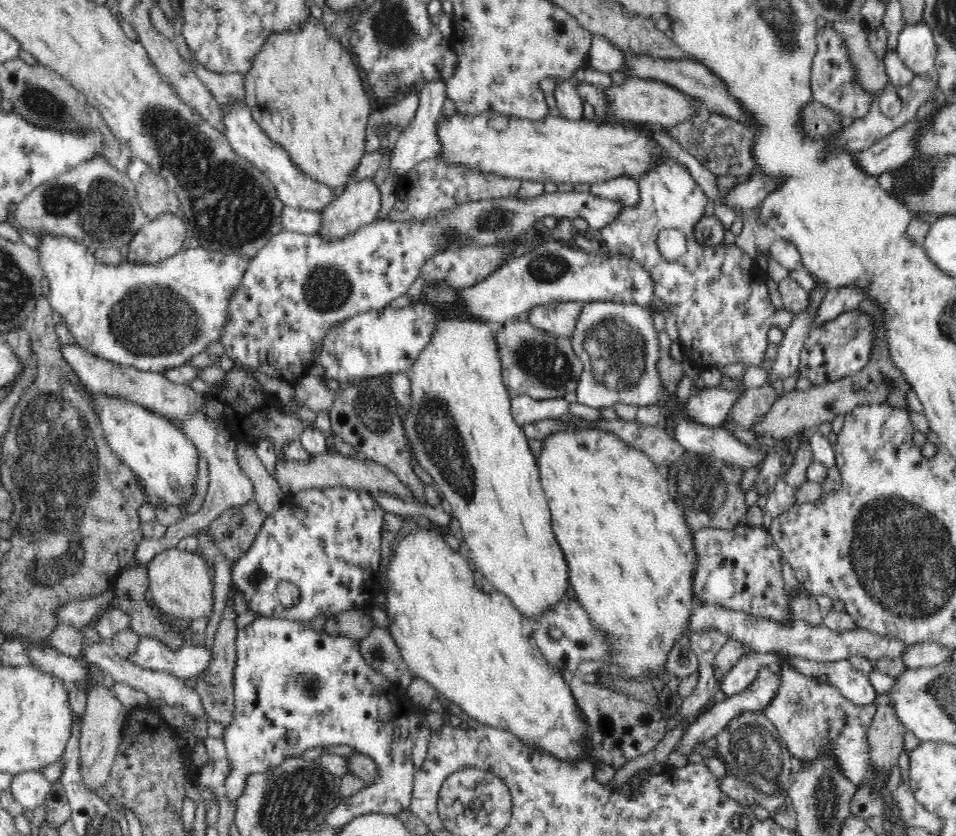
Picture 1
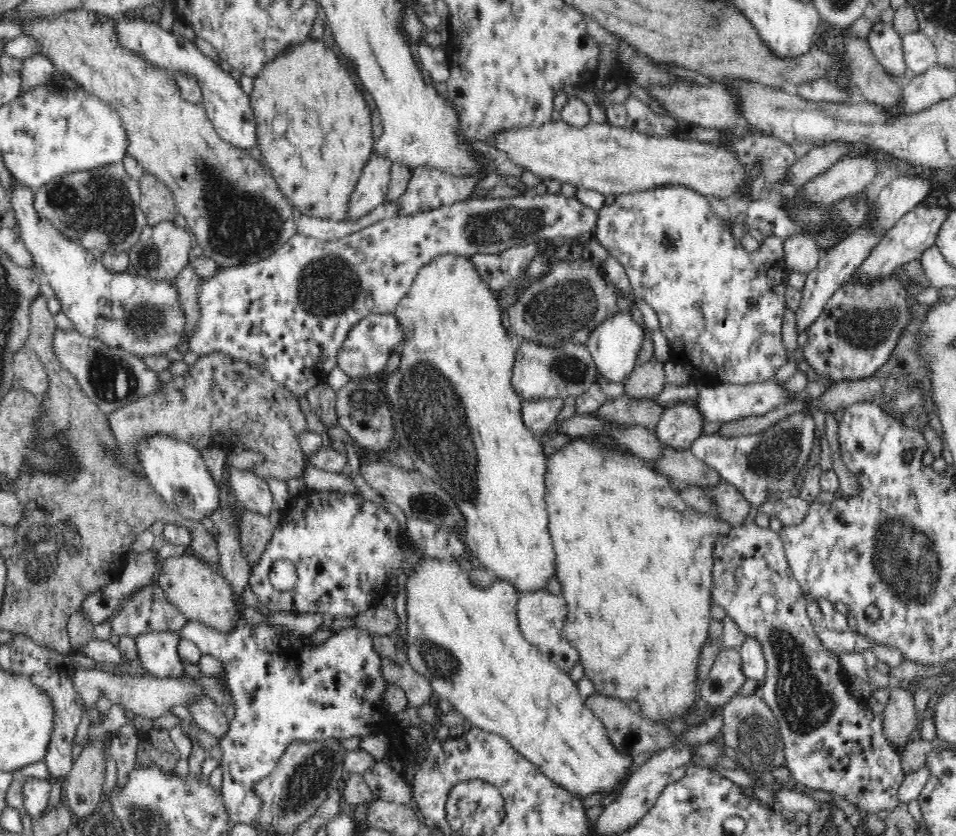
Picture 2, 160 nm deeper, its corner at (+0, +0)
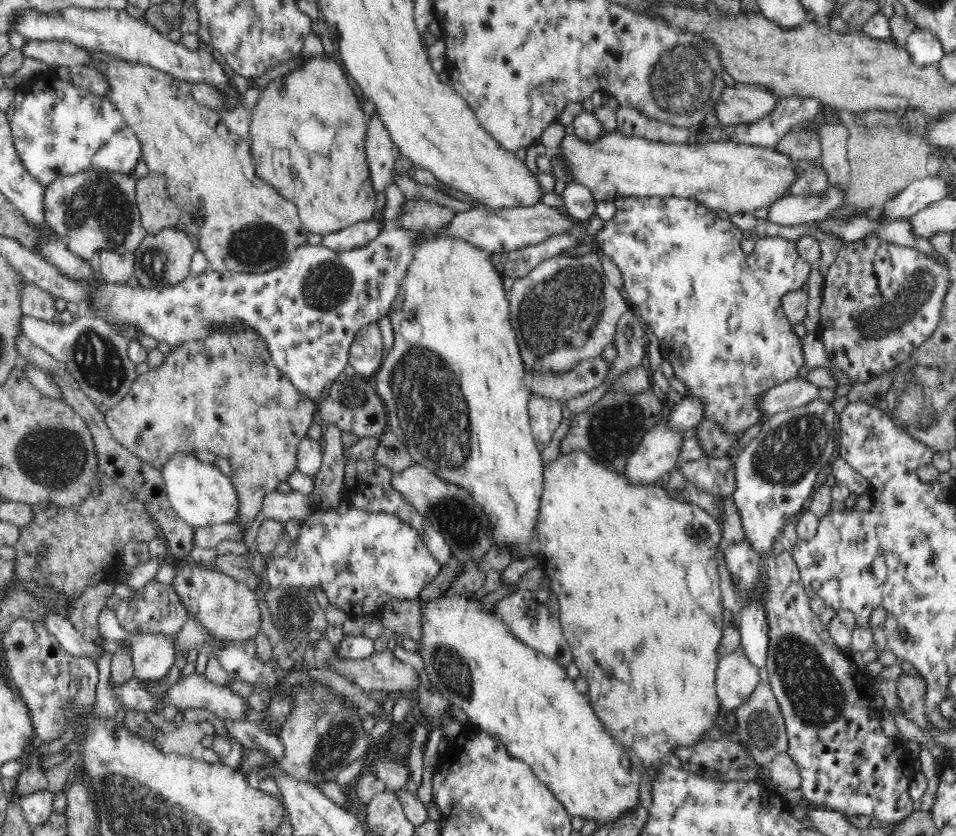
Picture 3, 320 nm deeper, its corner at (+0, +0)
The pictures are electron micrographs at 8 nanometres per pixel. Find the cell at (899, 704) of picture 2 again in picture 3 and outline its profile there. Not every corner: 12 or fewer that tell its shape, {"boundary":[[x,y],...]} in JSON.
{"boundary":[[904,673],[896,681],[904,716],[927,732],[926,681]]}

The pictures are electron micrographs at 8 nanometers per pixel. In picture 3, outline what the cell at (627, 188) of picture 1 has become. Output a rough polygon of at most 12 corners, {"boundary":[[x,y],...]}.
{"boundary":[[568,183],[563,202],[571,218],[587,223],[596,200],[580,183]]}

